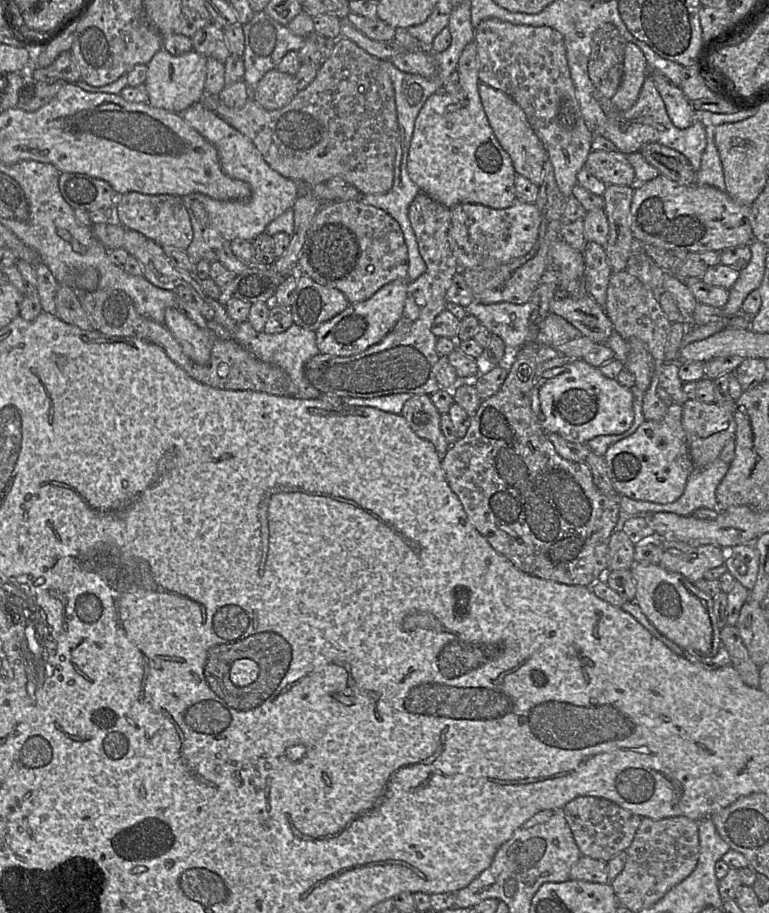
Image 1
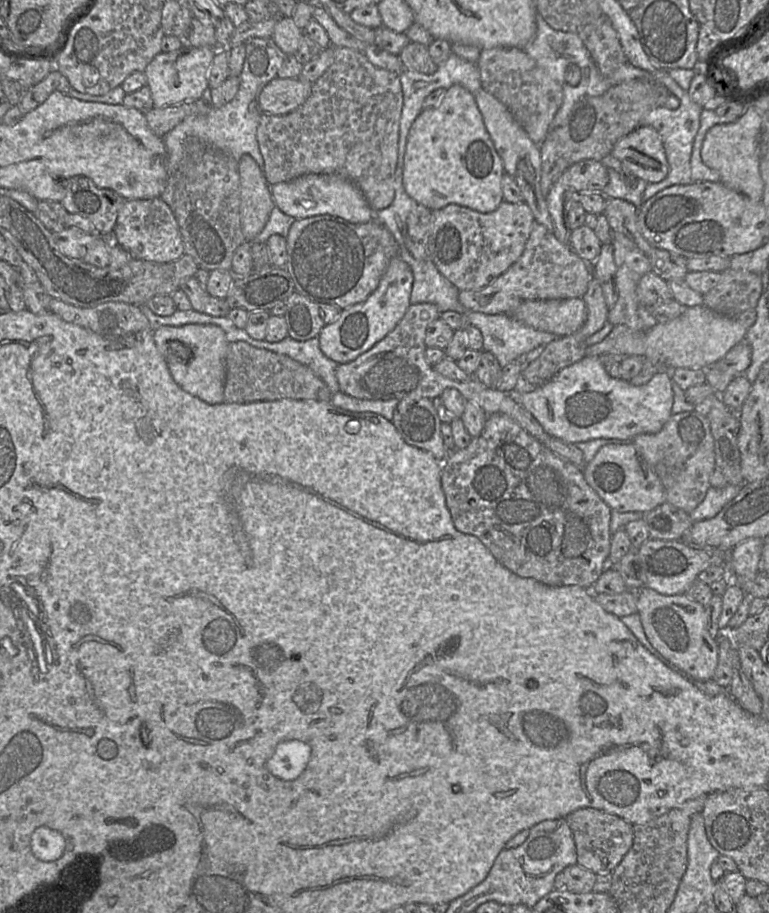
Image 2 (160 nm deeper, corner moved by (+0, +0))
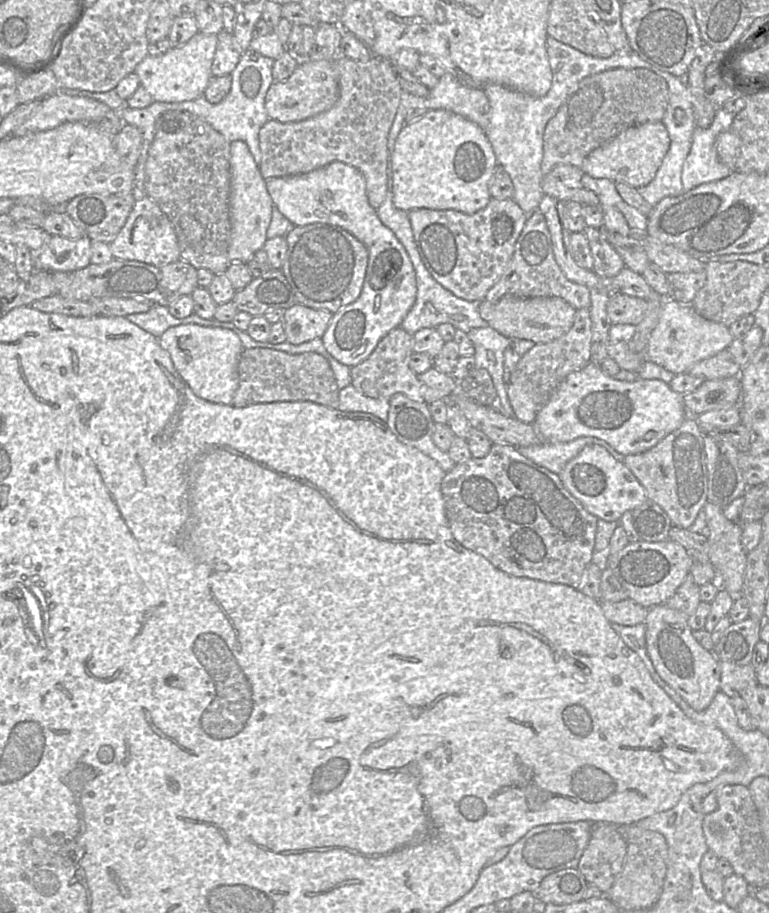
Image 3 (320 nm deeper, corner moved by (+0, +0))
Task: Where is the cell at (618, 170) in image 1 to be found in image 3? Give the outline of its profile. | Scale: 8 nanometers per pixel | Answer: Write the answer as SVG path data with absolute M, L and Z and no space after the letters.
M560 164L543 176L541 188L545 195L558 200L571 200L577 190L582 188L584 172L571 164Z

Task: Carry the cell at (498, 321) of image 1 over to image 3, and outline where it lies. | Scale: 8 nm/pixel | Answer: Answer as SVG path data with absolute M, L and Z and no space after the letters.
M490 326L473 328L467 335L475 349L475 368L487 370L496 389L493 408L507 417L515 417L508 399L508 382L504 380L504 351L512 344L512 339Z

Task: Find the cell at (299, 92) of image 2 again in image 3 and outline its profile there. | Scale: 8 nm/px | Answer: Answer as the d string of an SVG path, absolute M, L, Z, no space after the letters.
M300 60L289 78L269 87L265 97L269 119L281 123L299 122L329 110L339 97L339 77L336 60Z

